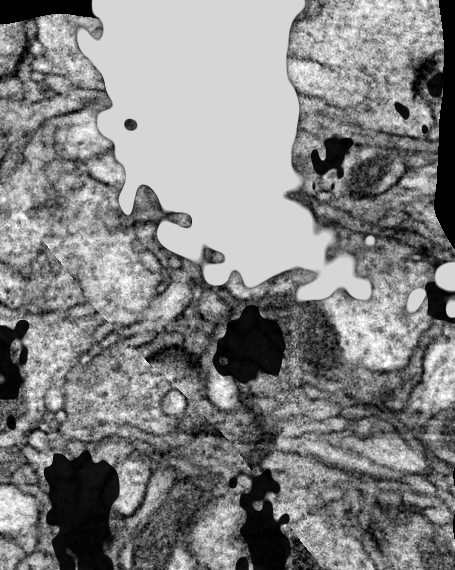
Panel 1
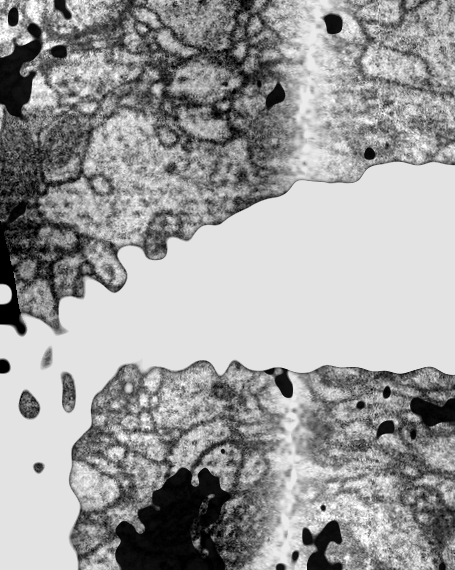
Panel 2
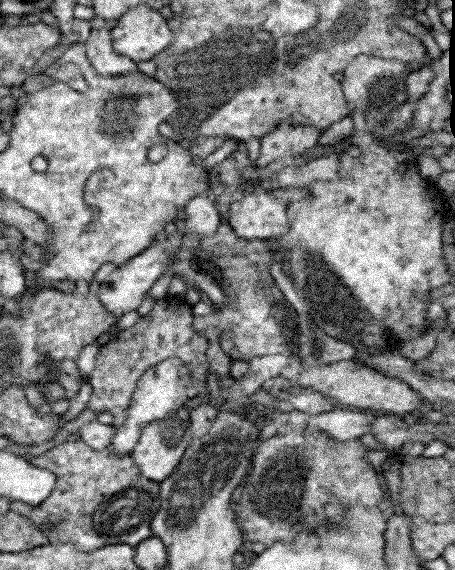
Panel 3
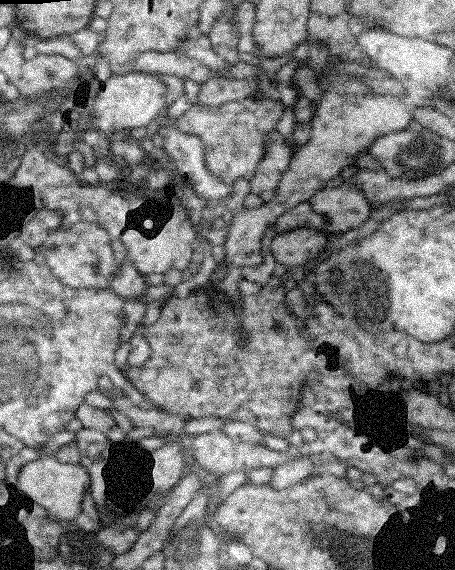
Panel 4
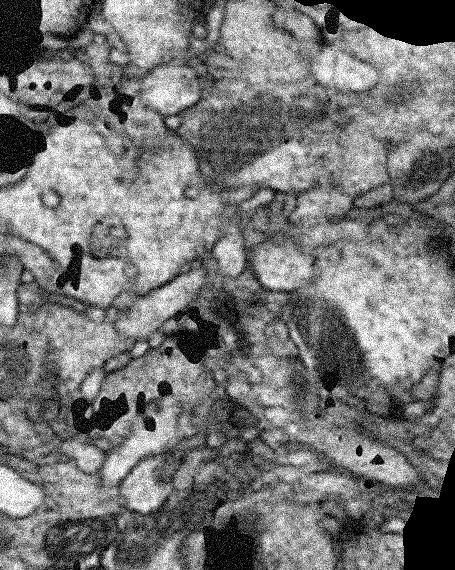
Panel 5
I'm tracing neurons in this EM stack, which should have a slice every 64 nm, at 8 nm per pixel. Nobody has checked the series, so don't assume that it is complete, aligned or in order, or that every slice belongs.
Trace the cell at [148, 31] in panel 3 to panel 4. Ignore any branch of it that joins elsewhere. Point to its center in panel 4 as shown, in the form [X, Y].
[131, 101]

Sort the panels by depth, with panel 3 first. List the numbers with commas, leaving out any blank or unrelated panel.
3, 5, 2, 1, 4

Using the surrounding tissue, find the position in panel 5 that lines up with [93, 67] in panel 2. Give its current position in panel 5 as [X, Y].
[46, 75]

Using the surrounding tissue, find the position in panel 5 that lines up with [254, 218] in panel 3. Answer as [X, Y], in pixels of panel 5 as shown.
[279, 269]

